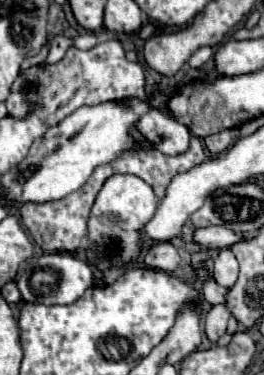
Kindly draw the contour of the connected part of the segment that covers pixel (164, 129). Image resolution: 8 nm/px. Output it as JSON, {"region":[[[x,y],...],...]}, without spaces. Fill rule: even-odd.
{"region":[[[149,107],[149,111],[135,123],[139,131],[145,135],[145,139],[155,145],[165,155],[179,155],[187,151],[191,133],[185,125],[169,117],[157,107]]]}

